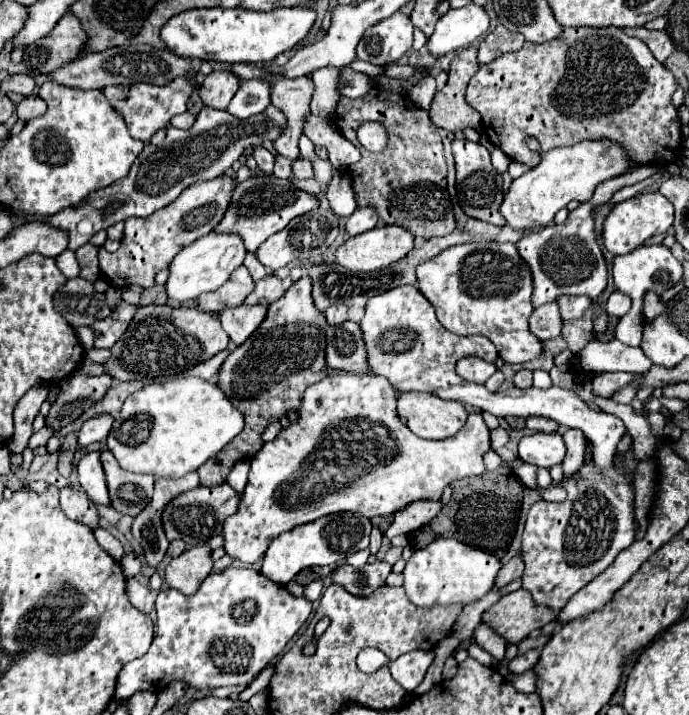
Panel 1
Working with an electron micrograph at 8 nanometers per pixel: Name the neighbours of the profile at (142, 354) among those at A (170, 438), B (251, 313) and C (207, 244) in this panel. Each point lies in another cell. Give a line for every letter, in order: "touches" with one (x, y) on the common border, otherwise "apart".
A: touches (169, 377)
B: touches (223, 327)
C: touches (177, 305)

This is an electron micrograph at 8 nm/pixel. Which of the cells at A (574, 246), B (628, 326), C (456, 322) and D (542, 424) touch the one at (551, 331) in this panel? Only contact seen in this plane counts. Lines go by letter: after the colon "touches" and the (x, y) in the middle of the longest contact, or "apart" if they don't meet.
A: touches (544, 304)
B: apart
C: touches (530, 330)
D: apart

